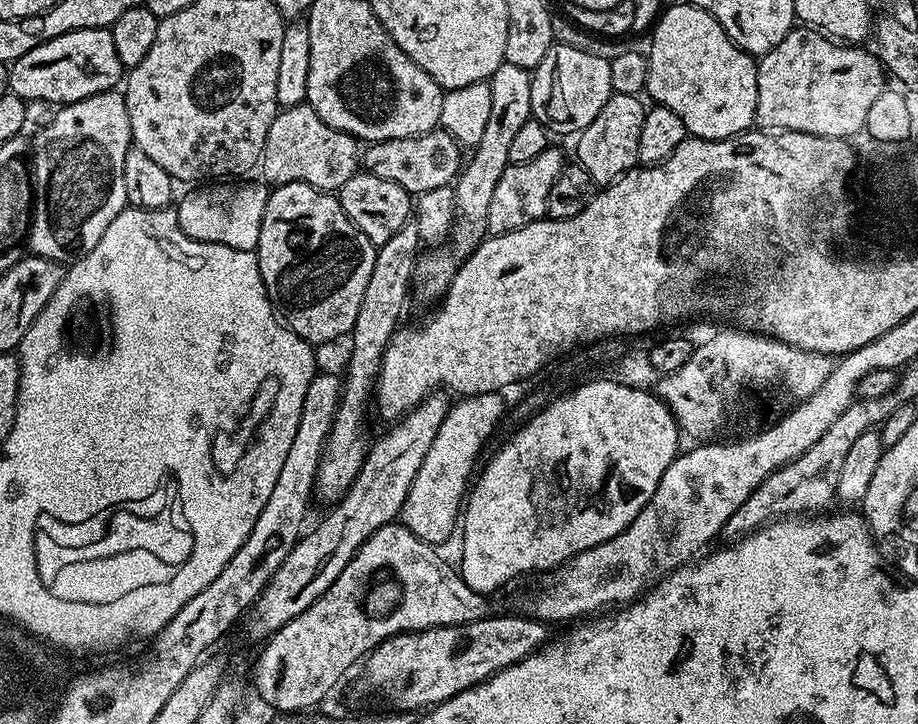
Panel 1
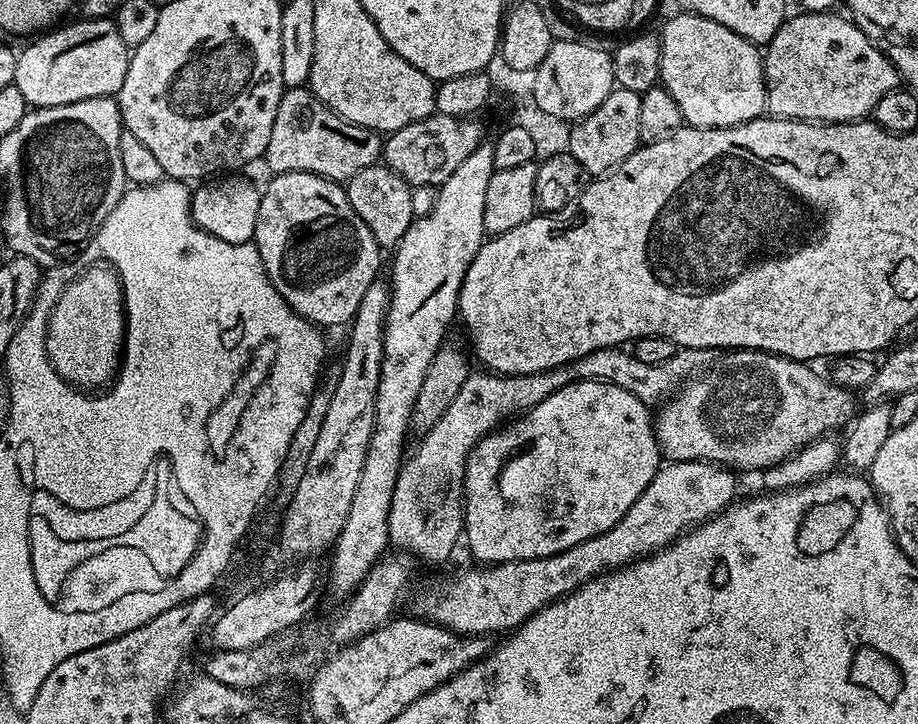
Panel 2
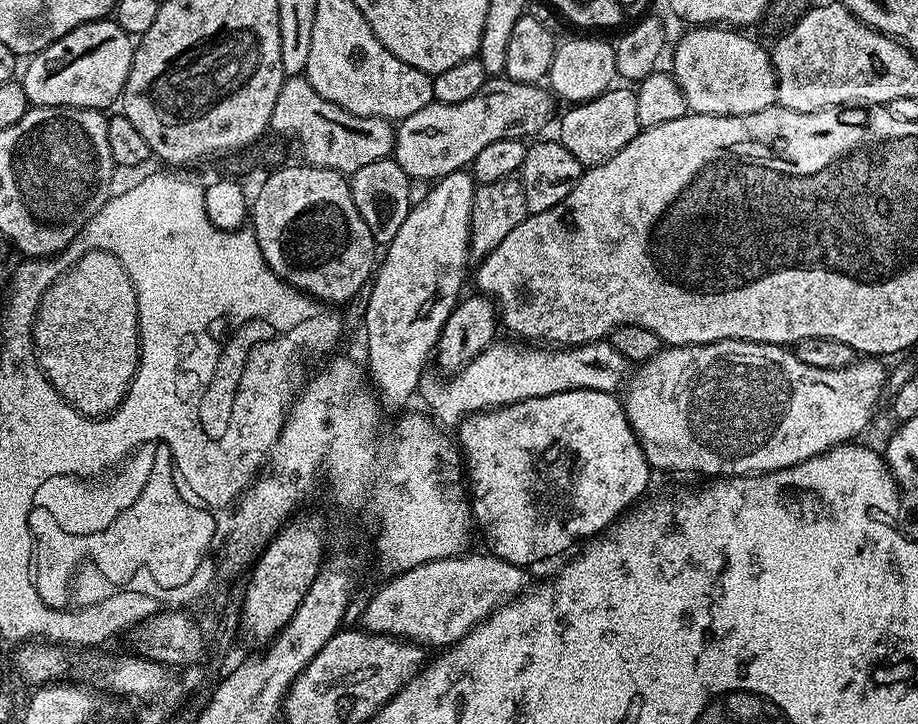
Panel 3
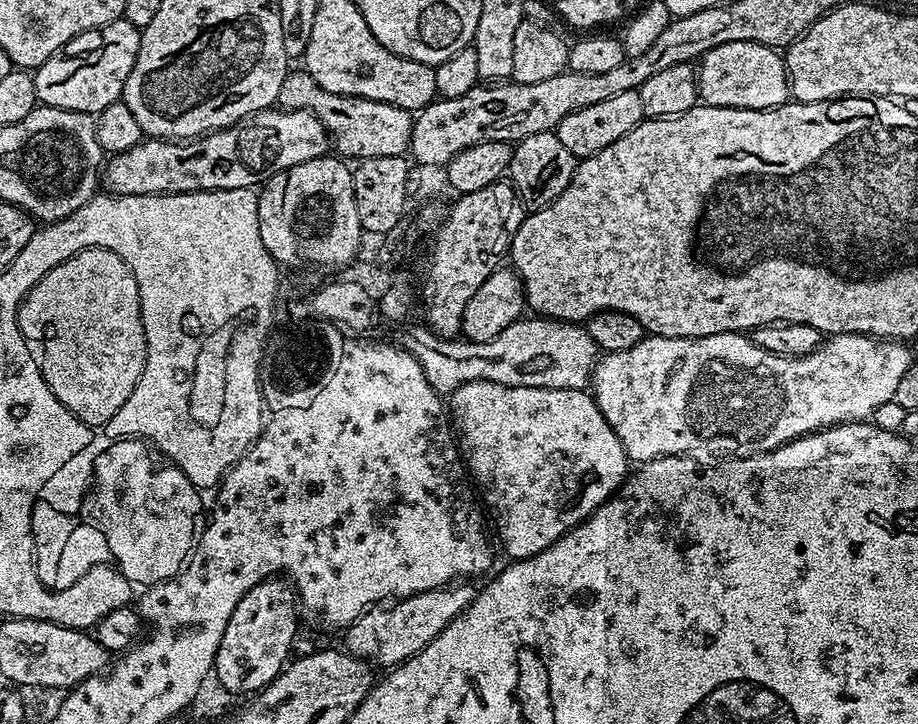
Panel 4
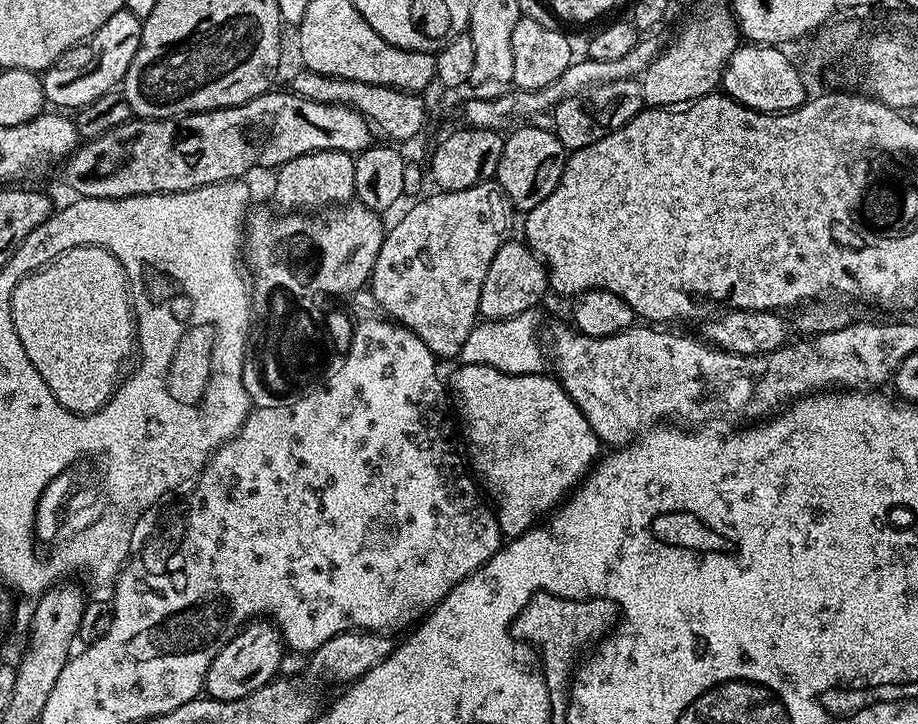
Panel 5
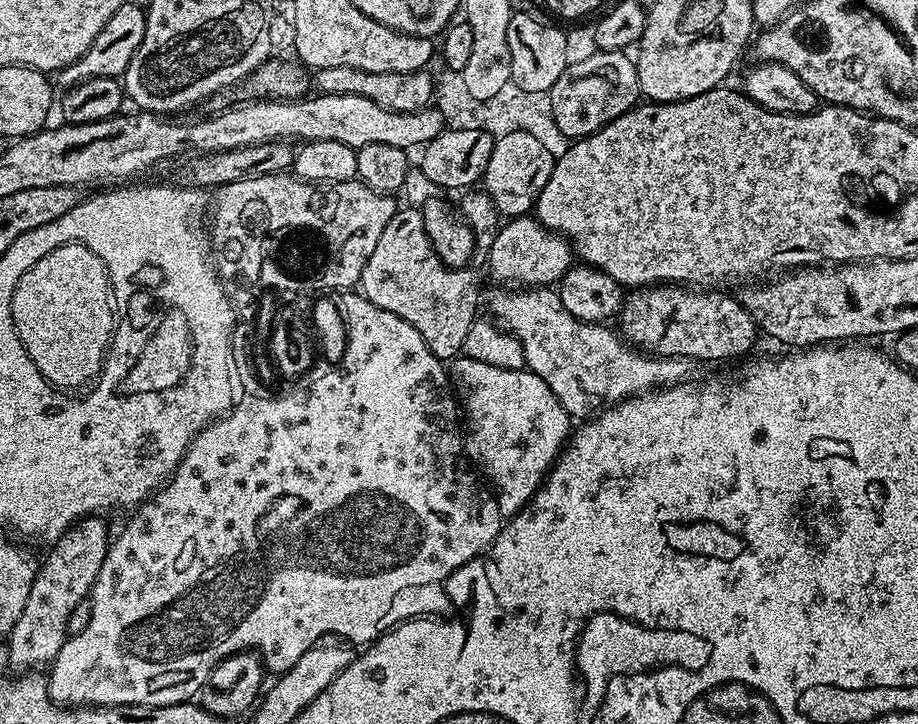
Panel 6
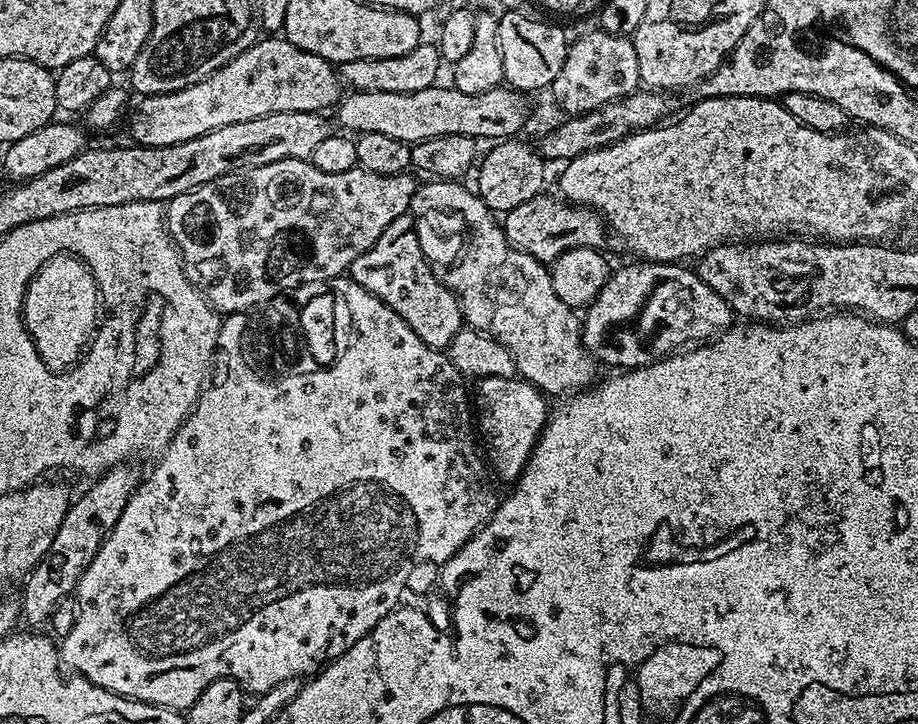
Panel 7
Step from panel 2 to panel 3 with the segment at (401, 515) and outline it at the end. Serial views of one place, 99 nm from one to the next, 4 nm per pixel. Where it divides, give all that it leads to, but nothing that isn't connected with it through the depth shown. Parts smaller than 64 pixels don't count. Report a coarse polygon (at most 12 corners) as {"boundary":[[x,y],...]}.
{"boundary":[[607,339],[494,342],[433,390],[441,425],[566,390],[616,394]]}

